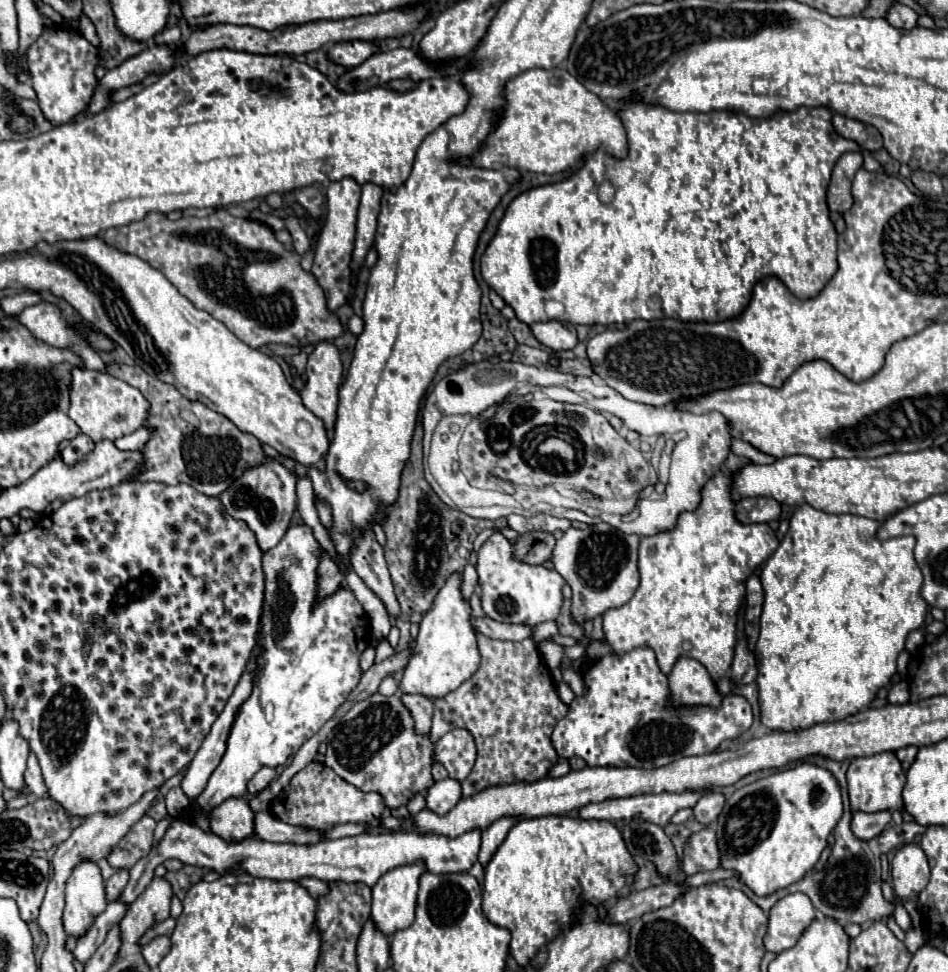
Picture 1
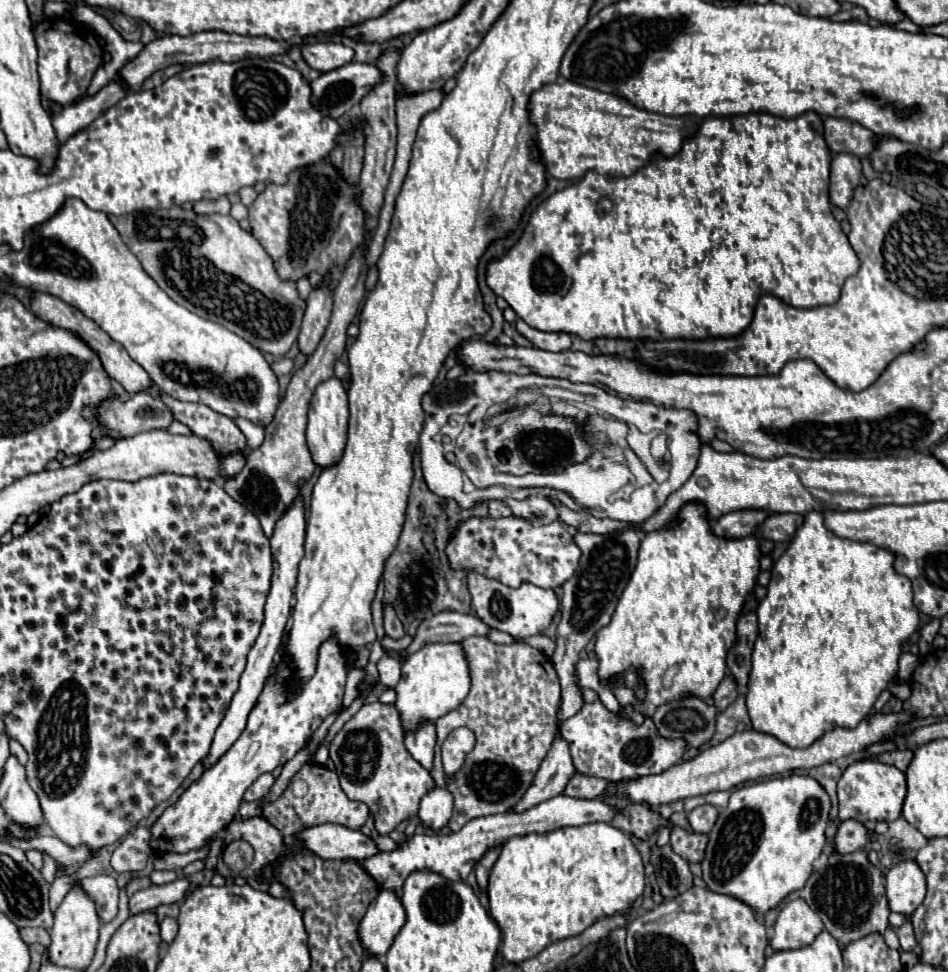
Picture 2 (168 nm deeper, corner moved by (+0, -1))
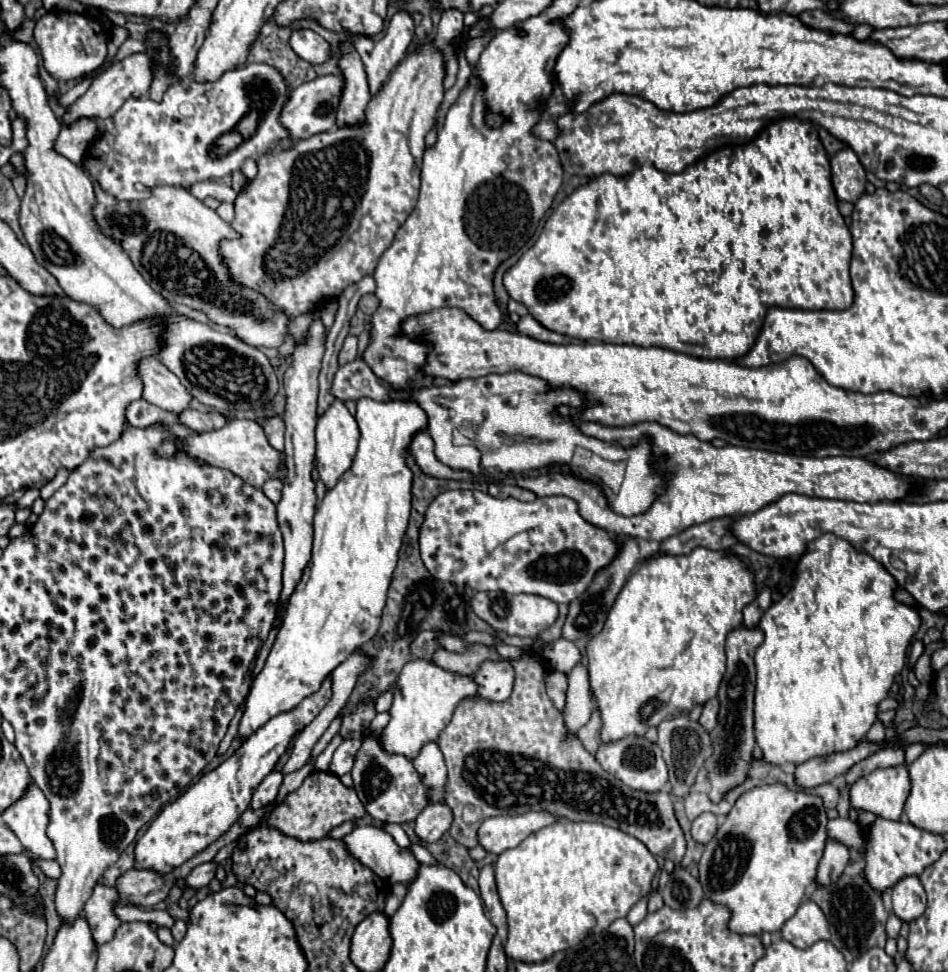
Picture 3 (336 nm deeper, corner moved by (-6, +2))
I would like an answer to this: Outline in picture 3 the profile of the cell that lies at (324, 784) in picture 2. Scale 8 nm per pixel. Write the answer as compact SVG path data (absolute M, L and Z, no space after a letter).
M313 771L301 787L285 797L283 803L279 803L267 823L271 827L277 827L289 837L297 837L301 841L313 841L313 839L323 839L333 827L345 823L345 821L357 821L365 815L365 807L361 805L357 793L351 787L345 787L341 779L335 773L329 771Z

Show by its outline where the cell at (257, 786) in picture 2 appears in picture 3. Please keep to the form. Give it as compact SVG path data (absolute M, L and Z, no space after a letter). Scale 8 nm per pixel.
M271 771L271 773L259 783L259 787L255 789L253 799L251 799L251 809L259 809L259 807L263 807L263 805L275 801L281 783L283 783L283 773Z

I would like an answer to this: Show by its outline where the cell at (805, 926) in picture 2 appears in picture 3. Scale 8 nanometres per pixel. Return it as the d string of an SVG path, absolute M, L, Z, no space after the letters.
M803 901L797 913L783 925L781 935L795 947L805 949L817 943L819 939L829 939L829 923L817 903Z

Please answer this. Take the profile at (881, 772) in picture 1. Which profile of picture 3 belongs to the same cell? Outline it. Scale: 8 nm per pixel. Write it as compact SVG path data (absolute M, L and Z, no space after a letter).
M897 765L871 771L857 779L849 787L849 799L855 811L869 811L877 817L899 821L909 791L909 771L905 765Z

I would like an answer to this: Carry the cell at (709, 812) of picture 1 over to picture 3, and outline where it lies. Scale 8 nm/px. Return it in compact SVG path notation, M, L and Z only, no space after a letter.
M701 813L695 821L693 821L693 829L691 829L691 835L697 843L709 843L717 831L717 815L713 813Z

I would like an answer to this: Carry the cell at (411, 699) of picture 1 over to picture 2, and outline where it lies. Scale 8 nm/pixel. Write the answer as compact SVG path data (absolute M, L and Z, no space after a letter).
M427 722L419 726L415 734L405 734L405 748L425 770L431 770L435 754L435 726Z

